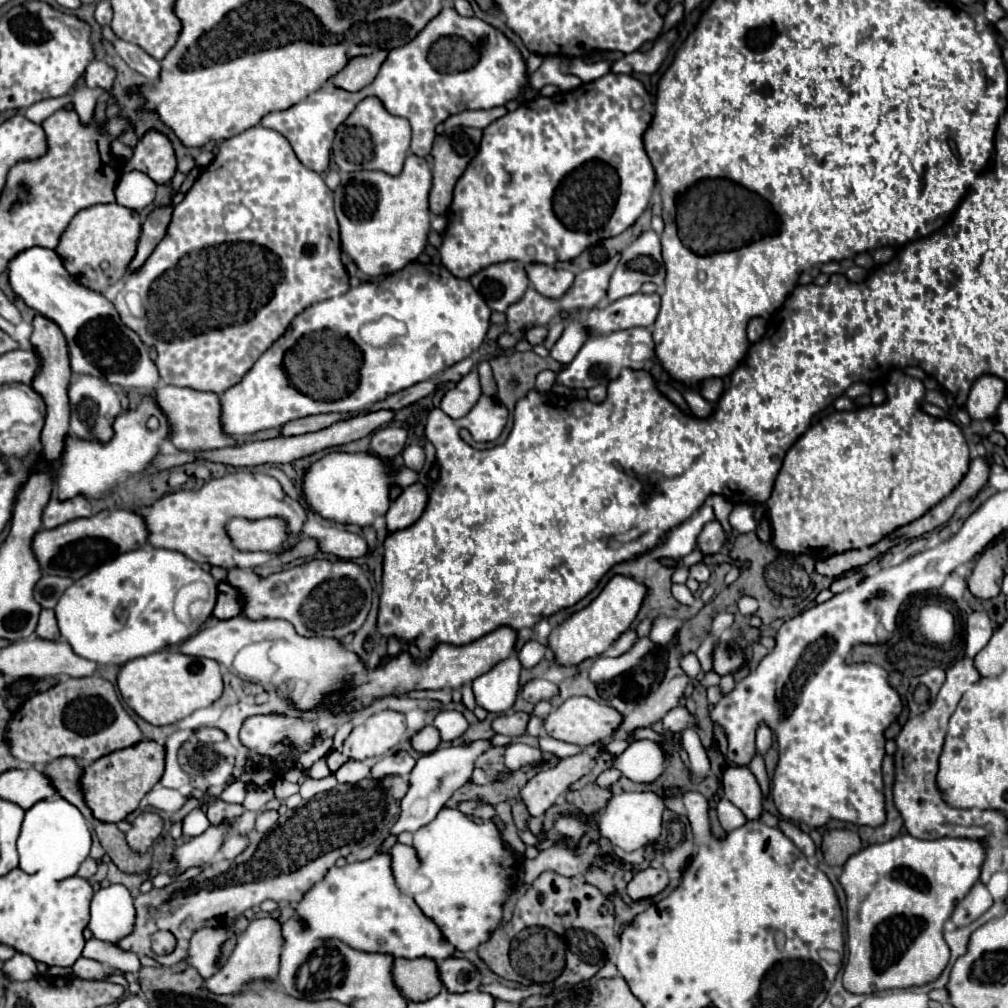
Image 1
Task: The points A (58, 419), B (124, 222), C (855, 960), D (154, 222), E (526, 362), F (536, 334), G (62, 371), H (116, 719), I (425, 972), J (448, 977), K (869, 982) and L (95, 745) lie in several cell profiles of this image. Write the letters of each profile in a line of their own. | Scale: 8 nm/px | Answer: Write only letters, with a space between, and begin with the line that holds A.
A G
B
C K
D
E
F
H L
I
J

